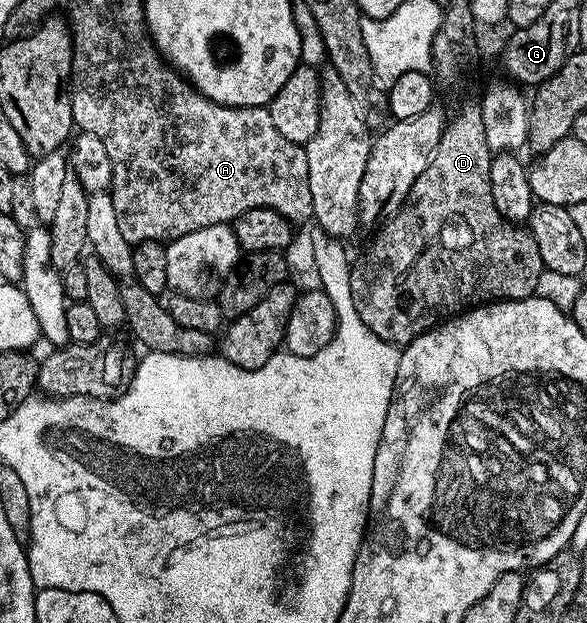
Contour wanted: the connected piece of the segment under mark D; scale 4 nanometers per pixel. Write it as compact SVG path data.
M477 100L465 102L454 114L448 115L445 131L439 140L439 148L433 154L431 164L427 164L423 176L419 176L419 180L415 180L407 200L401 205L399 212L395 212L393 217L376 231L378 234L374 236L369 251L358 262L356 259L352 263L349 271L351 296L355 300L355 308L363 320L363 324L367 324L367 328L371 328L371 332L375 332L375 336L379 336L385 342L408 344L415 341L421 334L432 330L434 326L444 322L446 318L452 318L474 306L484 306L498 300L532 298L536 295L539 276L546 269L547 264L543 260L543 256L539 256L539 244L535 244L535 236L529 233L524 225L509 222L500 214L499 209L495 208L495 202L491 196L491 183L488 179L490 157L491 151L483 130L481 103Z

